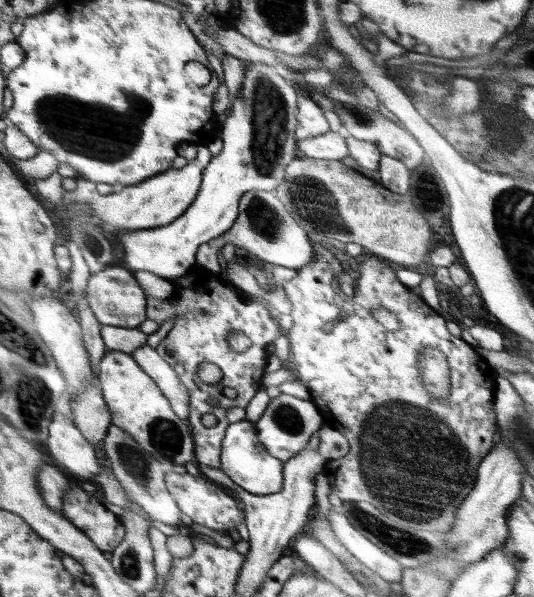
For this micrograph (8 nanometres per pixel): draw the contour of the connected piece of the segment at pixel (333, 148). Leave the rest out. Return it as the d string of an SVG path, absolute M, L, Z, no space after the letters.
M339 132L324 134L297 142L297 149L308 158L340 161L349 155L345 137Z

